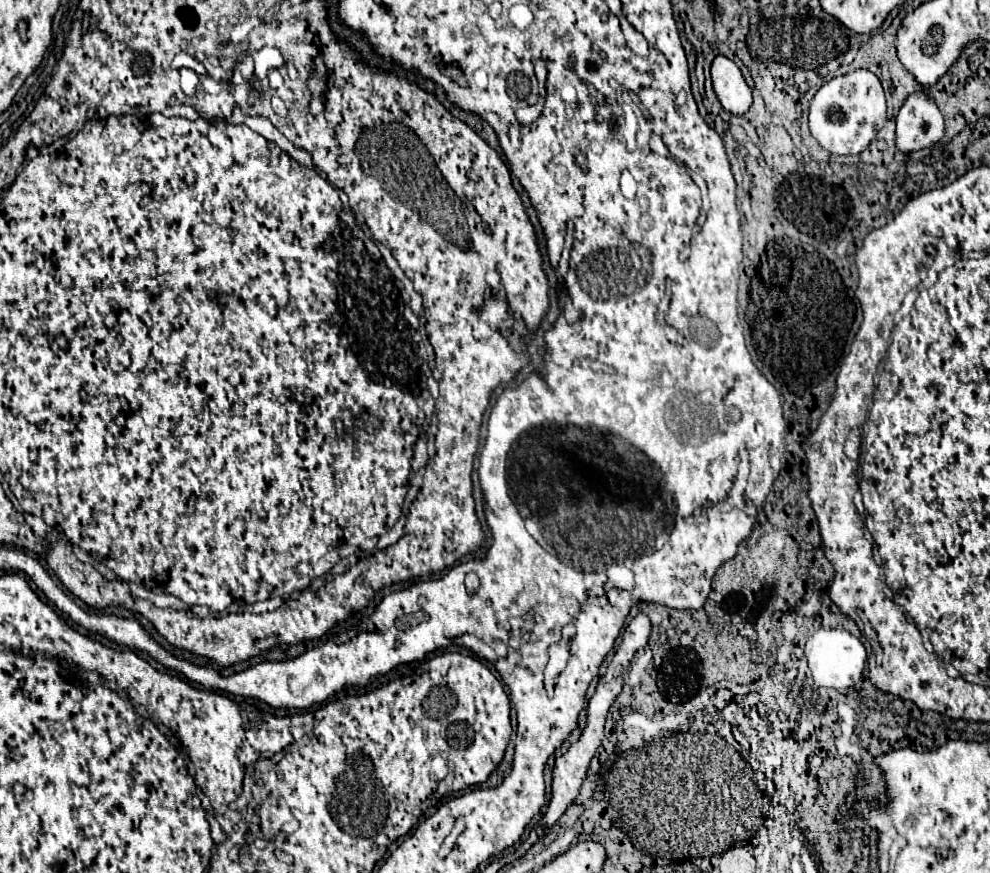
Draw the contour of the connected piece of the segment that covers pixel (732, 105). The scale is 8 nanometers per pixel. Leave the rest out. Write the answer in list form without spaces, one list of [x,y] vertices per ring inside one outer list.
[[[717,56],[711,64],[711,78],[717,98],[727,112],[743,116],[751,108],[753,104],[751,88],[733,60]]]

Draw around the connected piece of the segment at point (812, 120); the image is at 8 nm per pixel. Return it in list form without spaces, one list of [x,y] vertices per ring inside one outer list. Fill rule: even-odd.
[[[855,70],[837,76],[819,88],[809,108],[809,128],[817,142],[831,154],[863,152],[885,126],[887,106],[879,78],[869,70]]]

